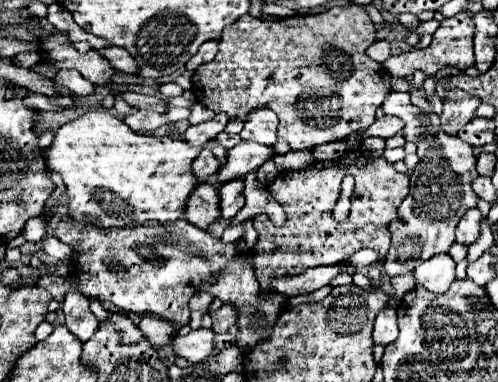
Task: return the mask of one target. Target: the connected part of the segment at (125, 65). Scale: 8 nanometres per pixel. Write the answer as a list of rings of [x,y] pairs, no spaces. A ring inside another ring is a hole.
[[[107,45],[107,47],[99,49],[99,53],[101,53],[101,57],[105,57],[105,59],[109,61],[109,65],[111,65],[113,69],[117,69],[117,71],[123,71],[123,73],[133,73],[133,71],[137,71],[135,61],[133,61],[131,55],[129,55],[125,49],[121,49],[121,47]]]

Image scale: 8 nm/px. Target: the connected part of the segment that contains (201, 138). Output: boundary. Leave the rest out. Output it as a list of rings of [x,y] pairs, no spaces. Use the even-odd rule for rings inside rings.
[[[219,113],[219,115],[215,115],[215,119],[207,121],[207,123],[189,127],[189,129],[185,131],[183,139],[185,139],[189,145],[195,145],[195,147],[197,147],[197,145],[203,145],[203,143],[207,143],[209,139],[215,139],[215,137],[225,129],[227,121],[229,121],[227,115]]]

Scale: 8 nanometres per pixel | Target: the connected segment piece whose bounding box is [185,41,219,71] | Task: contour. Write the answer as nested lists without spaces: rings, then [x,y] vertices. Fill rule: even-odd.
[[[207,41],[207,43],[203,43],[203,45],[199,47],[199,51],[193,55],[193,59],[187,61],[185,69],[187,69],[187,71],[195,71],[199,65],[213,61],[213,57],[217,55],[217,51],[219,51],[219,43],[217,43],[217,41]]]

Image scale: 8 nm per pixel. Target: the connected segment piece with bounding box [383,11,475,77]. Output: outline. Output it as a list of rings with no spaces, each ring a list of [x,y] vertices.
[[[465,11],[459,13],[451,19],[443,19],[441,25],[437,27],[433,41],[427,49],[413,49],[409,53],[403,55],[395,55],[389,57],[383,67],[389,71],[389,75],[393,77],[411,77],[415,71],[423,71],[425,77],[433,77],[439,69],[443,67],[455,67],[459,71],[465,71],[469,67],[475,65],[475,55],[473,55],[473,33],[475,33],[475,25],[473,25],[473,13]]]

